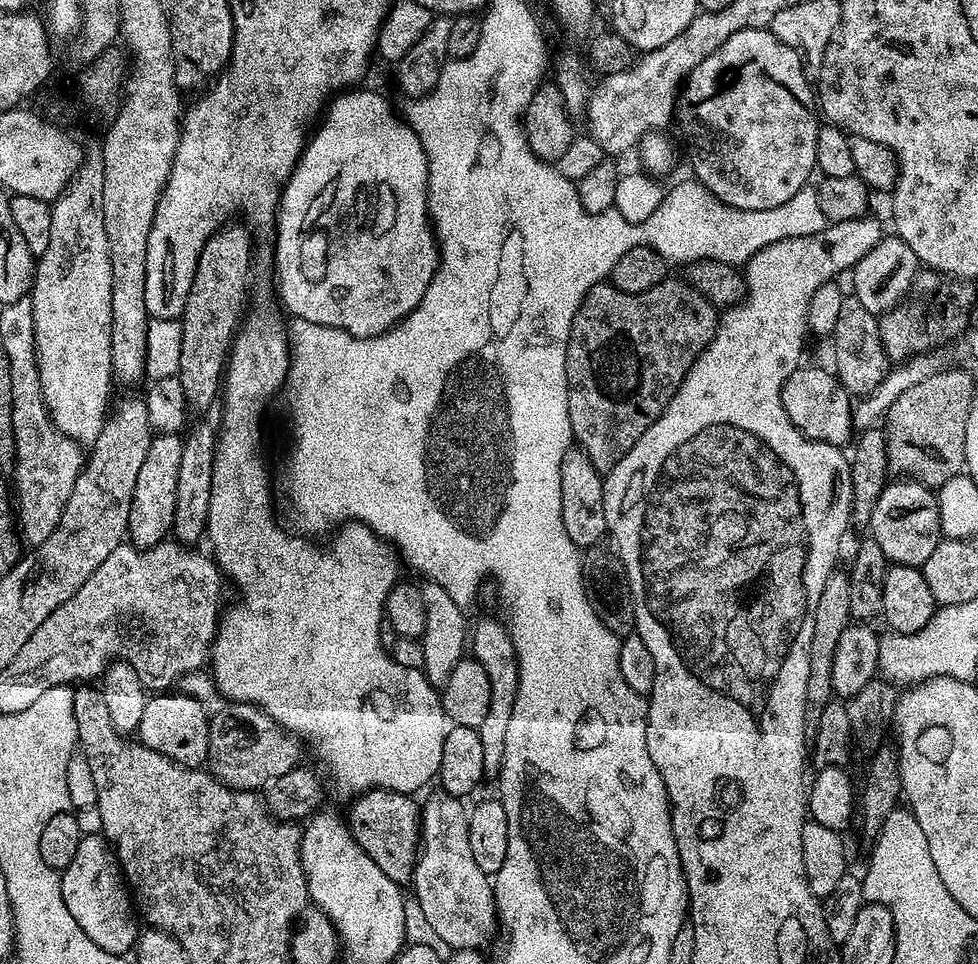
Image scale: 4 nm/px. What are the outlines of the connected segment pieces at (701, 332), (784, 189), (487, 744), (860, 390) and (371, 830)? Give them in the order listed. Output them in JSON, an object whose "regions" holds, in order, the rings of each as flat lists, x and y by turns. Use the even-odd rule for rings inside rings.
{"regions":[[[669,278,642,294,626,294,611,282,595,284,586,294,582,306,574,314,574,322,566,350,566,382,568,409,575,443,583,448,590,462,606,474,654,426,674,398,678,386,686,378,690,366,706,350,714,338,718,310,698,290,689,286,687,279]],[[751,28,750,30,738,30,738,34,730,34,710,58,706,58,700,63,684,81,678,101,678,124,680,120,680,132,684,135,684,140,688,143,688,156,692,159,692,168,695,179,705,184,723,204,734,206,738,210,770,210,774,206,782,206,798,190,802,190,809,183,808,180,817,171,816,167,816,147,818,146,818,130,821,121,818,119,818,100,814,95,814,88,810,85,810,77,806,71,806,65,801,60,798,53,790,50,786,42,782,42,768,28]],[[496,620,475,621,470,632,470,652,477,662,486,670,490,678,490,711,479,728,482,738,482,762,484,775,496,778,506,754,506,730,510,726,510,714,514,714,514,698,518,698,518,662,512,641,512,633,503,623],[501,624,501,625,500,625]],[[856,296,844,298,830,343,832,343,832,360,836,363,834,375,840,381,840,385,853,397,868,396,888,376,890,361,882,346,880,321,877,316,870,314,870,310,866,310,866,306,862,306,862,302,858,302]],[[374,788,371,792,359,793,351,801,352,809,346,816,348,829,352,831,352,836,358,842,358,846,362,846,362,850,366,850,366,854,370,854,372,864,378,866,378,870,382,874,386,874,386,878,390,882,404,886,411,881,412,871,416,869,416,858,420,850,420,810,421,805,415,804,411,795,394,792,390,788]]]}

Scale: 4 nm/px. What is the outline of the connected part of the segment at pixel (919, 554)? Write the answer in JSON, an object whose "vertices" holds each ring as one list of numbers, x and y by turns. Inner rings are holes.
{"vertices":[[896,478,885,484,878,506,872,511,870,538,882,546,882,554,892,564,920,568,942,538,937,493,911,478]]}

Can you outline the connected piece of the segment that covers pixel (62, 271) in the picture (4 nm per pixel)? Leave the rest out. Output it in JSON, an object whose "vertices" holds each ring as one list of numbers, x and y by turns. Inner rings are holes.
{"vertices":[[99,151,87,153,80,169,57,200,51,201,50,246,46,254,36,260,36,274,32,282,30,299,34,314,34,346,40,389,46,410,54,426,75,444,90,446,98,434,109,411,108,395,114,389,112,359,110,358,110,254,106,242,106,226,102,222,102,178,104,158]]}

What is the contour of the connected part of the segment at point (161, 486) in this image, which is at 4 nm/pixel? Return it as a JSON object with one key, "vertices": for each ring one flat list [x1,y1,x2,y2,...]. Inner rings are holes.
{"vertices":[[156,434,146,450,146,458,138,473,138,482,134,482,134,498,130,502,130,522,127,539,136,548,153,548,169,539,174,522,174,494,178,490,178,465,182,458,183,439,177,434]]}

